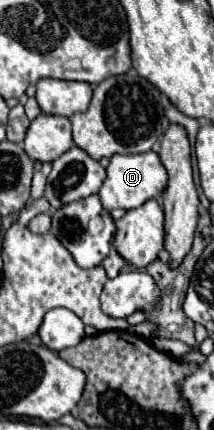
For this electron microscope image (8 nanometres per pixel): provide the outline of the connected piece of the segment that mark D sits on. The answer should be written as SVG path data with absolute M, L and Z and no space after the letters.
M149 150L143 154L115 154L107 166L107 178L99 190L99 198L105 210L113 208L133 210L145 204L147 200L163 194L165 186L167 186L167 170L163 168L163 162L157 152Z

